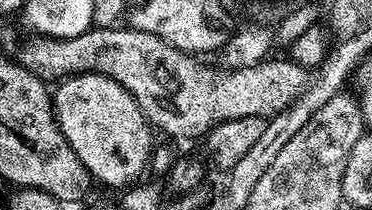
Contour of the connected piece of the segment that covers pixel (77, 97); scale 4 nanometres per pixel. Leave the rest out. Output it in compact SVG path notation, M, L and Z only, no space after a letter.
M74 73L54 86L53 104L69 147L73 147L77 159L81 159L98 184L100 181L103 185L127 187L143 168L148 168L153 155L153 129L133 95L129 95L121 83L104 73Z

